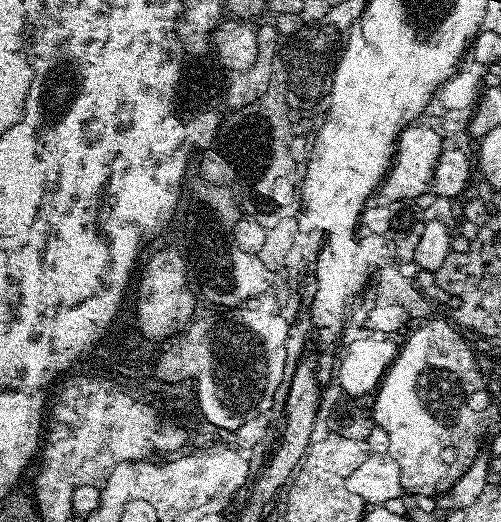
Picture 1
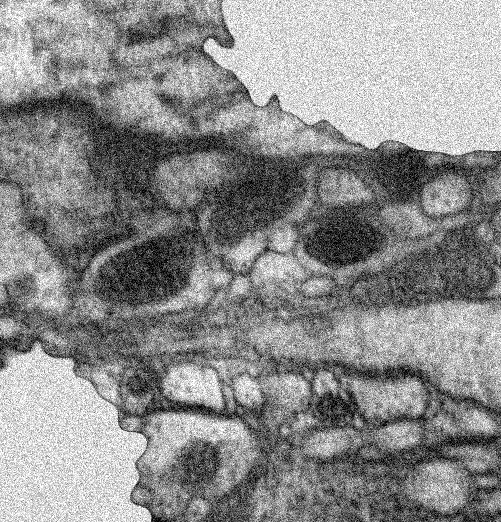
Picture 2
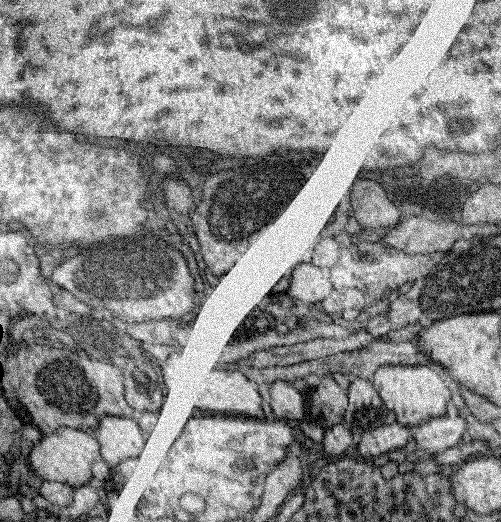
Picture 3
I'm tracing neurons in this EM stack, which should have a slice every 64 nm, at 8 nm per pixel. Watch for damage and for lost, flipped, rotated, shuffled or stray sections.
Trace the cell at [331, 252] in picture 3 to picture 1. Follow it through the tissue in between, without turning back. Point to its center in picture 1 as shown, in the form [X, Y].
[250, 234]

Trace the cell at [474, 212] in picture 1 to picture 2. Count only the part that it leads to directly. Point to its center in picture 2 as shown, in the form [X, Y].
[372, 470]

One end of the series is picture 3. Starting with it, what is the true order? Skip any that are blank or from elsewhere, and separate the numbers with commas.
3, 2, 1

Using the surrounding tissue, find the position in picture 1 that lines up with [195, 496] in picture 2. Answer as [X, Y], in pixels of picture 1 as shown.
[468, 399]

